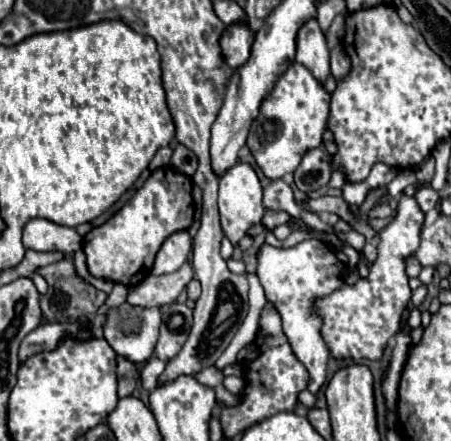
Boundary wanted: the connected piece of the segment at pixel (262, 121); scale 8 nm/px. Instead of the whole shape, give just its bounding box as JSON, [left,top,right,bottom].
[247,62,331,180]

